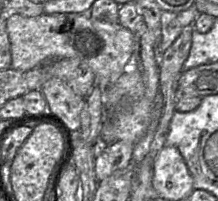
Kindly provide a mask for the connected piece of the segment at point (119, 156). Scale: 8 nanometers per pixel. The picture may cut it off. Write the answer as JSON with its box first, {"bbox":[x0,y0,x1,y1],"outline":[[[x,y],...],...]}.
{"bbox":[95,137,133,181],"outline":[[[99,137],[97,145],[99,153],[95,160],[95,173],[98,181],[104,180],[116,171],[132,167],[133,144],[120,140],[103,145]]]}

